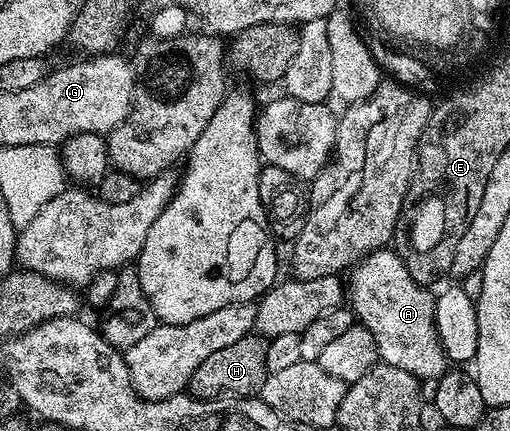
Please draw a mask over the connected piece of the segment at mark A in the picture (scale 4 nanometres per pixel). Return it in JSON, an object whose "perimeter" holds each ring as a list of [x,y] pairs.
{"perimeter":[[[386,246],[359,260],[349,276],[348,307],[357,323],[372,334],[379,361],[408,370],[408,374],[418,377],[419,381],[437,381],[447,371],[448,361],[434,321],[435,293],[430,293],[429,287],[417,284],[397,252]]]}

